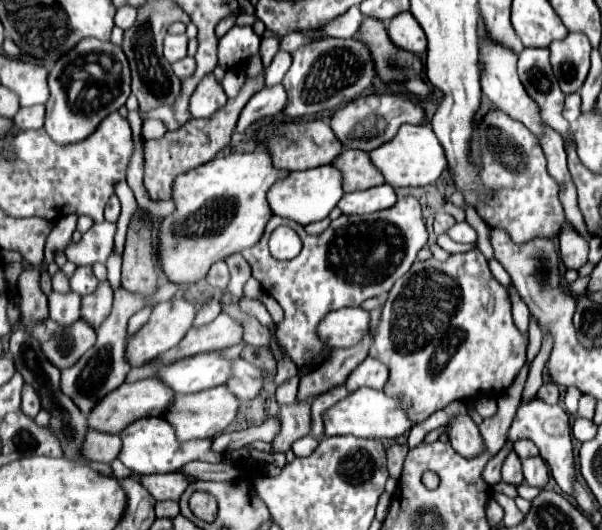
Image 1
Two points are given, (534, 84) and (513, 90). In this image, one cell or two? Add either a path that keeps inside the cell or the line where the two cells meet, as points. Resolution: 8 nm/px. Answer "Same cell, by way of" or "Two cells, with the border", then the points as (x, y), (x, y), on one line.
Two cells, with the border (518, 55), (516, 65), (519, 78), (527, 94), (530, 94), (531, 98), (539, 105), (540, 113), (547, 126)

